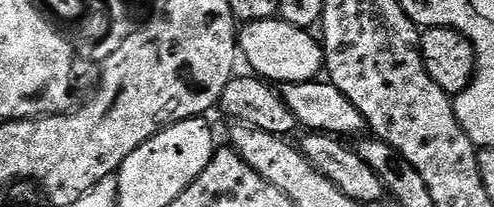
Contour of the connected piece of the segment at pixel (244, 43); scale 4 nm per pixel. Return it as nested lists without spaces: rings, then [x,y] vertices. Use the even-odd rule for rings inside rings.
[[[280,18],[245,24],[239,32],[239,52],[256,75],[277,86],[318,79],[325,67],[325,50],[320,39],[312,31],[291,26],[291,22]]]

